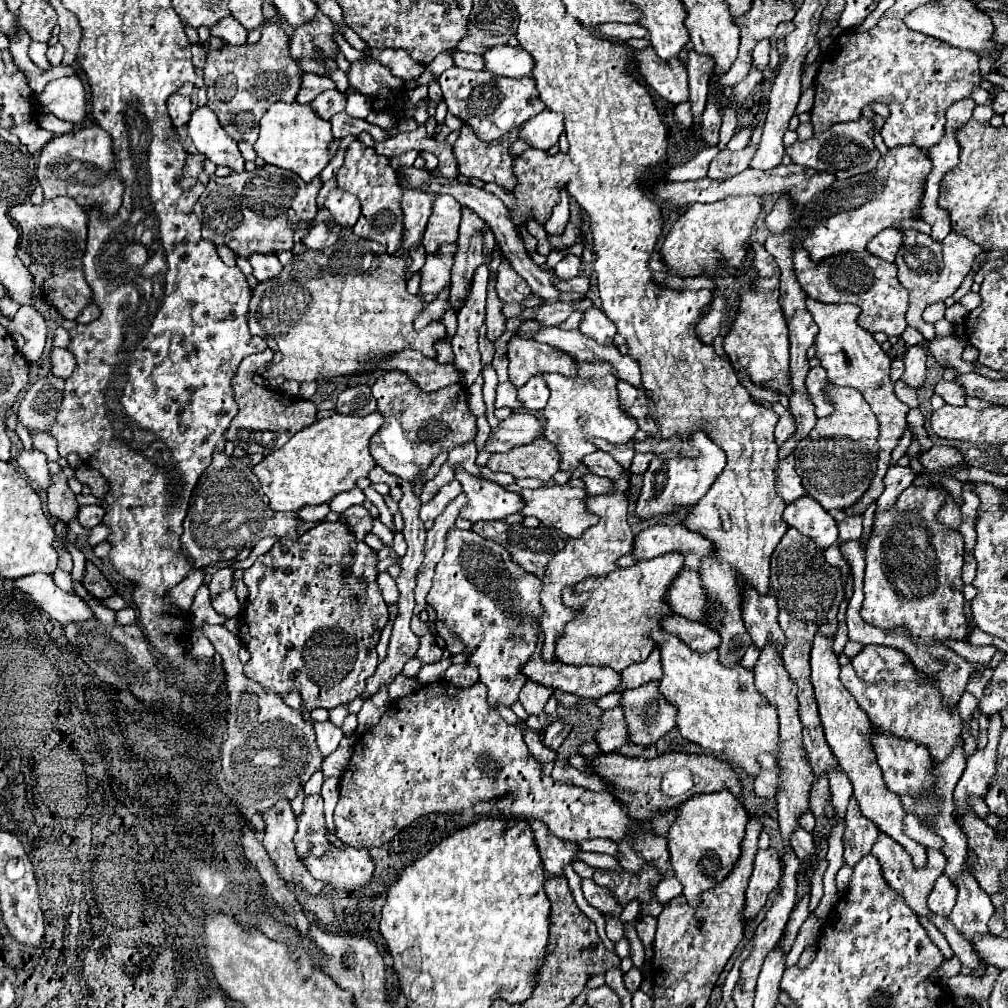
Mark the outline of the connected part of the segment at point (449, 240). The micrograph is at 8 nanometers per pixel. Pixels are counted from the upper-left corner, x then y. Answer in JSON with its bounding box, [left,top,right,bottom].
[422,196,462,254]

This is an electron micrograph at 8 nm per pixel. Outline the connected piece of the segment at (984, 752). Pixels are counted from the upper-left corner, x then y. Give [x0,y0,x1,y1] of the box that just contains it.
[954,714,1002,818]

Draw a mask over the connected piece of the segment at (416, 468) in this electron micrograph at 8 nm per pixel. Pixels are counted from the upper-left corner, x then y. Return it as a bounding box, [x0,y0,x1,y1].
[370,372,476,484]

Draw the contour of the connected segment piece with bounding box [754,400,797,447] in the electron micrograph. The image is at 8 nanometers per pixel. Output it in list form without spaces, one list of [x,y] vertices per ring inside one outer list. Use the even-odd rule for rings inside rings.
[[[754,400],[754,402],[756,402],[756,404],[762,404],[762,406],[769,407],[778,414],[779,420],[774,431],[778,447],[795,434],[797,429],[796,422],[788,408],[778,402],[769,403],[760,400]]]

